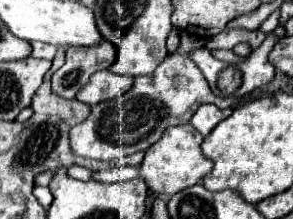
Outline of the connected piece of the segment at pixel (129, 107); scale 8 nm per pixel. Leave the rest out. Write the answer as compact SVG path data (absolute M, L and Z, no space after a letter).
M180 31L180 47L174 53L168 53L154 73L134 79L134 87L126 95L94 105L90 117L70 129L72 153L94 161L126 157L152 147L166 127L188 123L196 109L204 103L224 109L224 97L210 91L202 71L190 59L190 51L198 47L198 37Z

